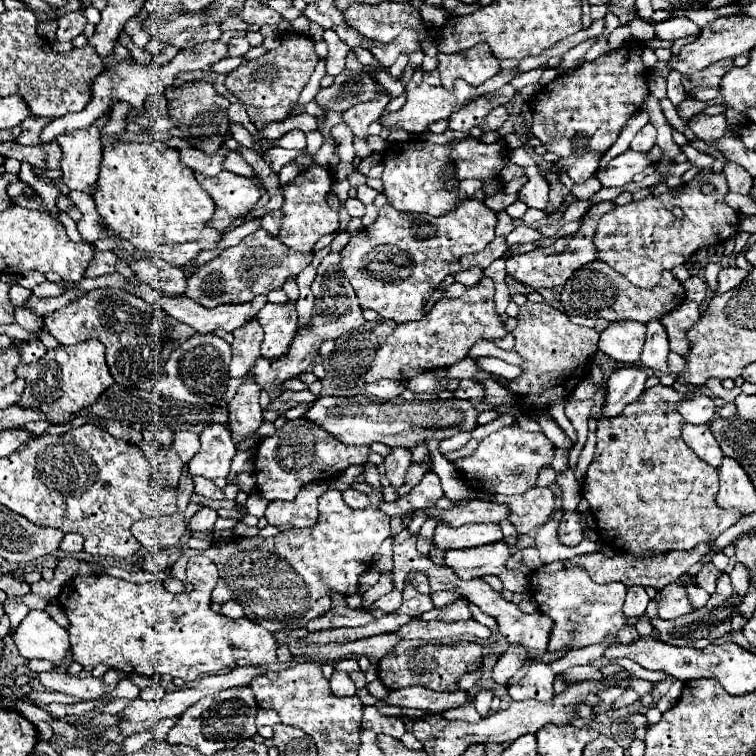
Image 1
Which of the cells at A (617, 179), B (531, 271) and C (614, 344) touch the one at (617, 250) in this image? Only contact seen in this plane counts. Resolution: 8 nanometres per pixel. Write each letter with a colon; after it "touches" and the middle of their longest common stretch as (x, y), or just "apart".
A: apart
B: touches (595, 233)
C: apart

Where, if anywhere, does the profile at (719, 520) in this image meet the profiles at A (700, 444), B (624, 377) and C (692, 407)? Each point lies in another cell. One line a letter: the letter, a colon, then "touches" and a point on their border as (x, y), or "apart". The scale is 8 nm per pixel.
A: touches (693, 449)
B: touches (624, 407)
C: touches (678, 410)

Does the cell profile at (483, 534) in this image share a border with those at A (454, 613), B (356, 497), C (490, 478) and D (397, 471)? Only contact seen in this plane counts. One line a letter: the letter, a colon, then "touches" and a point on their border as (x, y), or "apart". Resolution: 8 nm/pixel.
A: apart
B: apart
C: apart
D: apart

